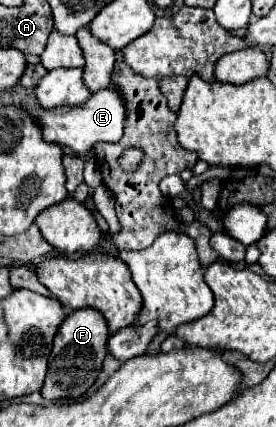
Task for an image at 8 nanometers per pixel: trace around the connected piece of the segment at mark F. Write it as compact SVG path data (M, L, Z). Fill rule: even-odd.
M82 308L82 310L70 312L56 332L50 360L48 360L46 382L40 390L40 394L46 400L84 396L86 390L94 384L94 380L102 368L102 360L108 354L108 350L106 350L108 336L110 334L108 334L106 320L94 308Z

